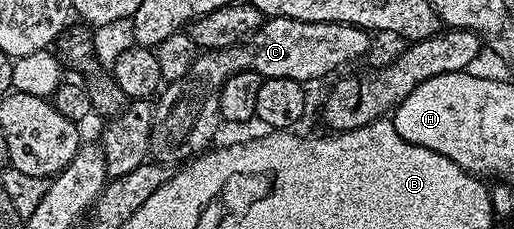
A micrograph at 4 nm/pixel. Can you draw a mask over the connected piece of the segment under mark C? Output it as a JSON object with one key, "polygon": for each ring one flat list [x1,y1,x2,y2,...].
{"polygon":[[267,17,251,38,239,42,237,46,199,53,192,68,188,68,180,80,165,83,153,103,149,157,163,164,182,164,203,153,213,143,210,141,220,127,220,92,227,80,236,76,236,72,255,70,263,80,287,78,310,84,313,78,322,78,340,69,345,62,360,57,369,48,370,38,371,35,359,26,343,22,305,22,295,18]]}

